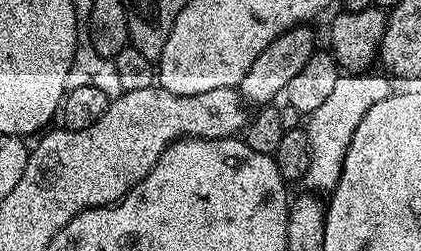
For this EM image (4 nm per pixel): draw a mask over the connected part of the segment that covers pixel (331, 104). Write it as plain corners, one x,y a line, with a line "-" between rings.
344,73
333,86
333,91
323,105
308,115
305,131
309,138
310,168
304,176
304,183
309,184
317,192
330,192
335,188
343,173
345,154
348,153
349,143
362,118
368,113
370,106
384,101
393,94
392,81
386,75
366,73

